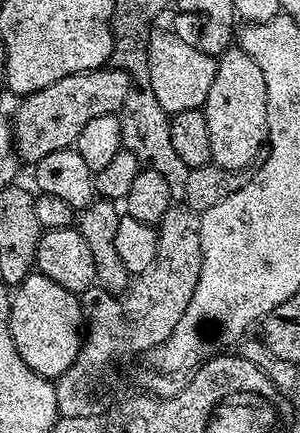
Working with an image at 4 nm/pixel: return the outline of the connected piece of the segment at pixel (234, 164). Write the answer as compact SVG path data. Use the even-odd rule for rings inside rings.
M232 49L218 56L213 85L201 110L209 125L211 163L238 173L242 167L250 168L267 143L267 94L265 77L249 53Z

